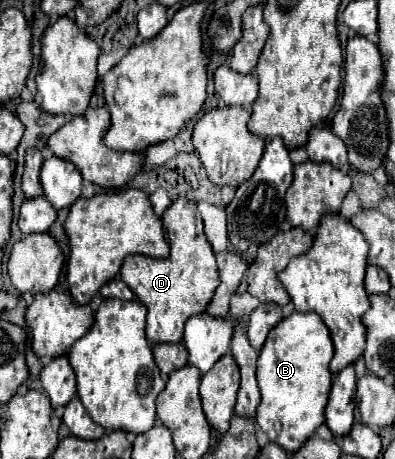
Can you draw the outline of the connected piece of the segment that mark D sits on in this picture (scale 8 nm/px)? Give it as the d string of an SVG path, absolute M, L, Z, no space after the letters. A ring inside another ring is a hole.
M176 198L162 216L164 230L170 242L170 256L164 260L148 256L128 256L122 264L120 278L136 294L136 298L148 308L146 338L154 342L154 360L162 374L170 374L188 364L188 350L182 344L184 324L192 314L200 314L210 304L214 290L220 284L216 256L204 234L202 218L188 198ZM178 342L178 344L160 344Z

